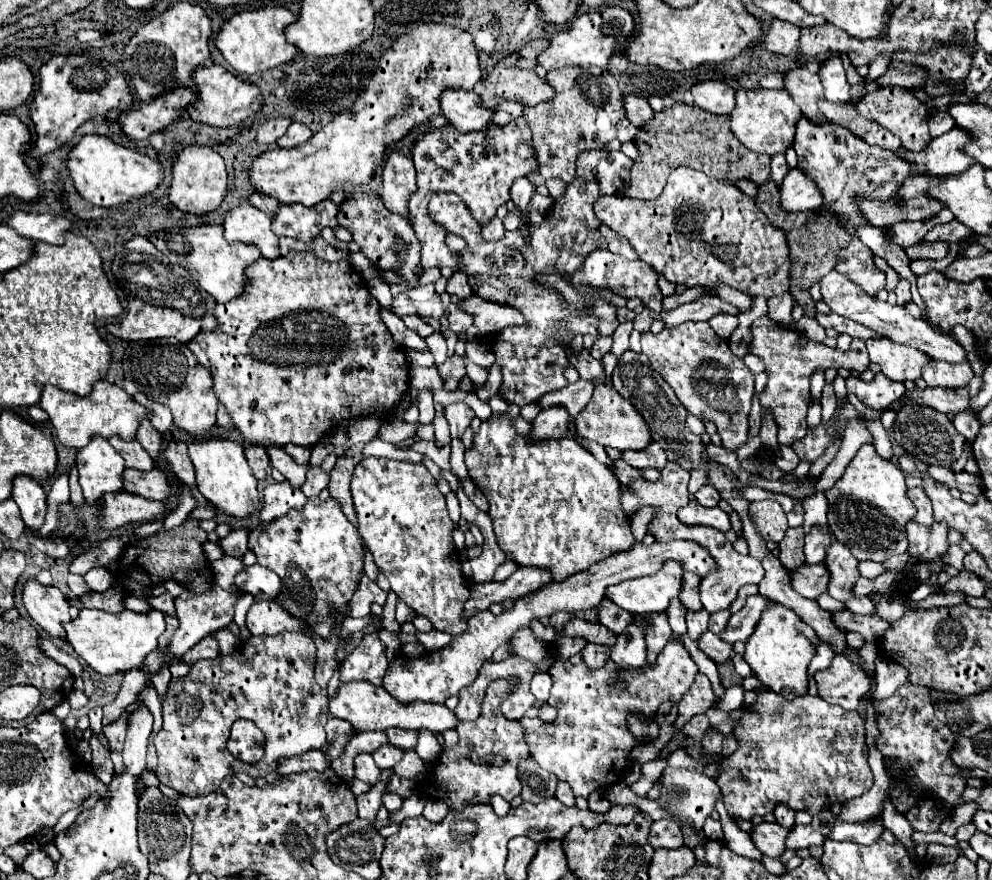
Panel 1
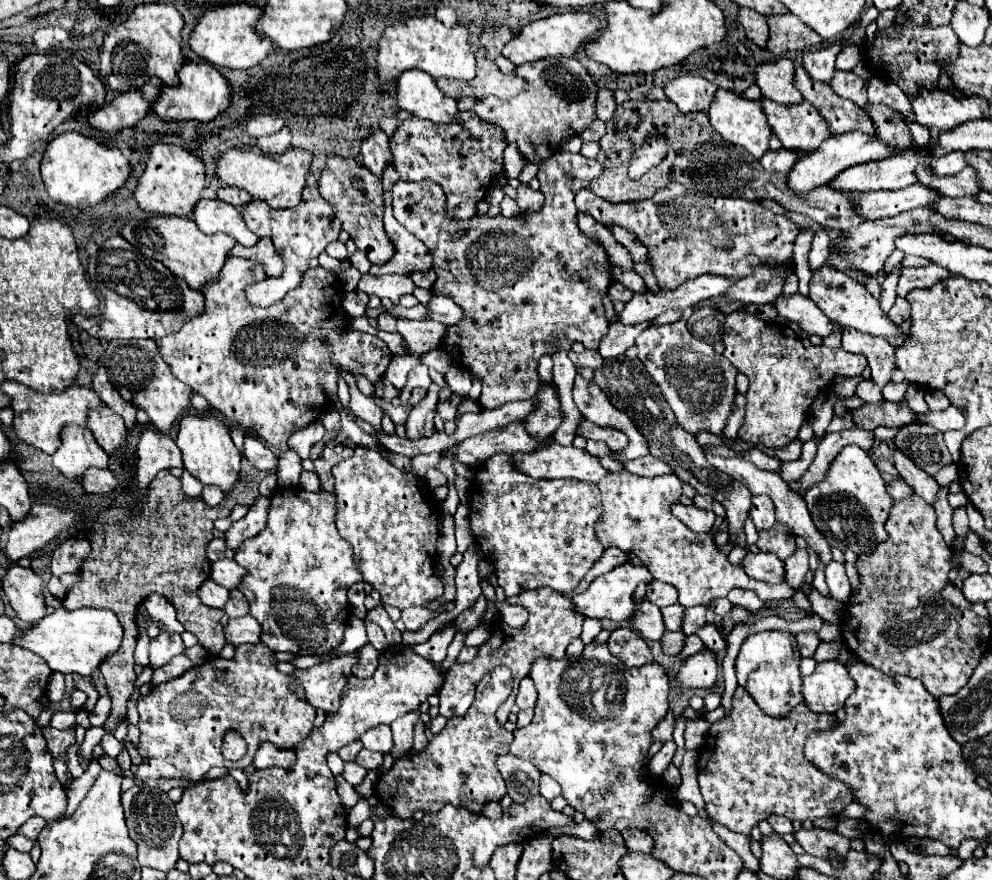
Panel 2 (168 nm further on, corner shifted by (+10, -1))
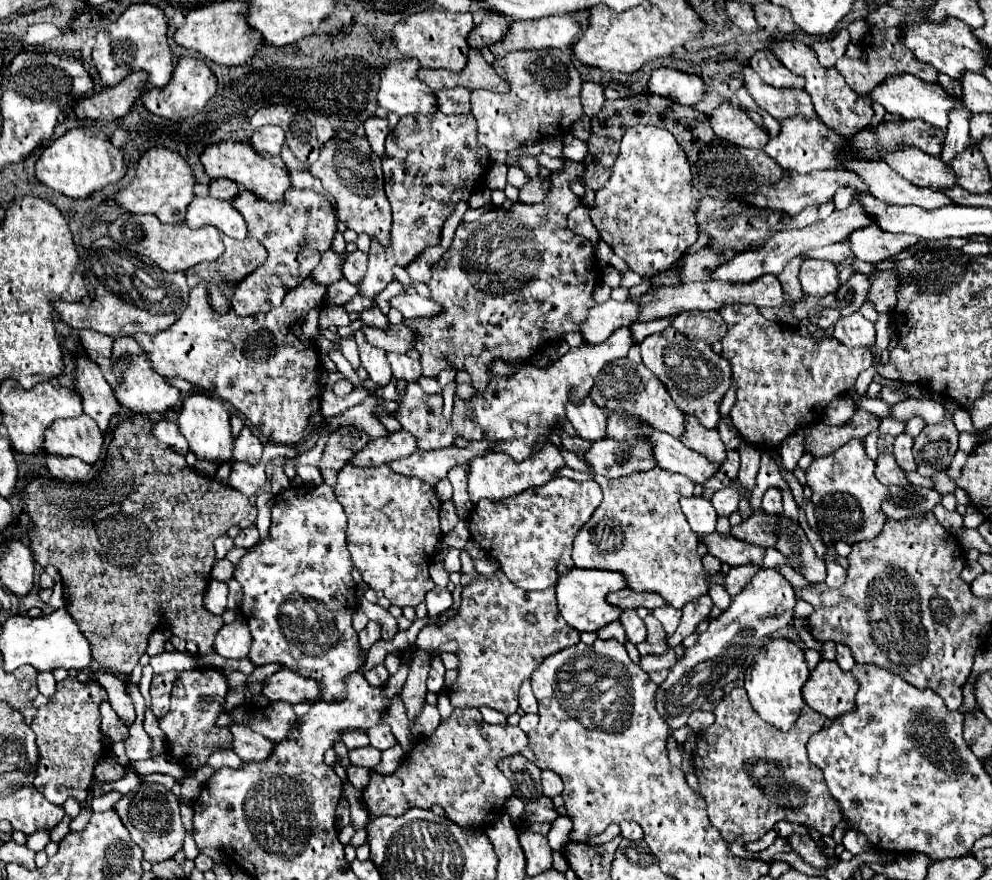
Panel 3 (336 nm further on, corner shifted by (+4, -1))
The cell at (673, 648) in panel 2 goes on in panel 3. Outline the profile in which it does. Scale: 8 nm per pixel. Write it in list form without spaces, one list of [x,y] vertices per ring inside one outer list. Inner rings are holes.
[[[650,613],[646,619],[646,625],[648,625],[648,637],[644,643],[638,645],[638,651],[640,655],[660,655],[668,649],[664,637],[666,637],[666,631],[662,629],[662,625],[654,619],[654,615]]]

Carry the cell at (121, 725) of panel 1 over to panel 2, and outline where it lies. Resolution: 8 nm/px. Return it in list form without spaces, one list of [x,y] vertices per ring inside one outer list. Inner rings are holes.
[[[160,471],[150,485],[148,497],[144,499],[144,511],[140,517],[146,517],[146,521],[136,523],[132,529],[132,521],[128,519],[128,507],[134,499],[132,489],[134,483],[130,483],[124,491],[120,489],[114,495],[114,507],[100,511],[98,517],[90,521],[92,553],[80,569],[82,583],[72,587],[62,599],[62,605],[70,611],[80,607],[110,609],[118,615],[124,627],[124,643],[100,665],[100,671],[106,679],[108,695],[112,699],[112,711],[104,723],[106,733],[114,733],[118,723],[126,719],[126,703],[134,693],[136,681],[136,605],[142,603],[150,593],[160,593],[168,597],[168,601],[178,611],[178,621],[184,625],[184,629],[192,631],[206,649],[210,649],[210,655],[220,655],[220,649],[226,643],[224,629],[220,625],[220,617],[224,615],[224,611],[204,605],[198,599],[198,589],[210,577],[206,545],[212,539],[212,523],[220,517],[226,517],[236,505],[236,501],[226,495],[220,505],[208,507],[202,499],[186,497],[182,493],[180,479],[172,477],[168,471]]]

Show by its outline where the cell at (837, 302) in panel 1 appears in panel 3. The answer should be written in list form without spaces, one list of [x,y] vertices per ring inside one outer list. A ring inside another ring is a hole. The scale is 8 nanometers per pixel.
[[[804,261],[800,267],[800,283],[802,291],[814,297],[824,297],[828,293],[836,293],[838,283],[838,269],[834,263],[816,263],[816,261]]]

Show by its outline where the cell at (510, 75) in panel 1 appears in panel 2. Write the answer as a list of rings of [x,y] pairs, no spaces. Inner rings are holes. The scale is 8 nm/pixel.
[[[476,49],[476,77],[472,81],[452,81],[452,79],[436,79],[436,85],[450,95],[452,99],[460,97],[486,97],[494,95],[498,99],[510,99],[528,87],[526,79],[516,75],[506,75],[498,69],[494,61],[486,57],[486,49]]]

